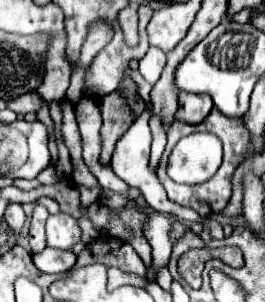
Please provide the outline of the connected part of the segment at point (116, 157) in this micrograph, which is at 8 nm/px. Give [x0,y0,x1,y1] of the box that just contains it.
[111,70,199,224]

